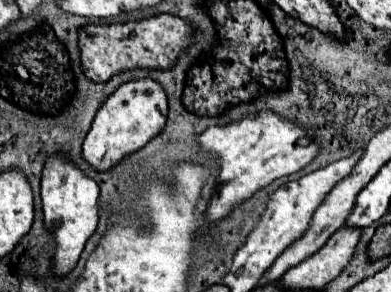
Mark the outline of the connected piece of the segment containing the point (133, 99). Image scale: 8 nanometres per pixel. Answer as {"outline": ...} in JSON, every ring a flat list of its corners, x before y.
{"outline":[[136,80,120,86,98,110,92,128,82,144,82,156,84,160,98,172,112,170,116,164,120,164,128,154,144,148,148,140,156,138,164,124,168,114,168,102,166,94,160,84,154,80]]}

